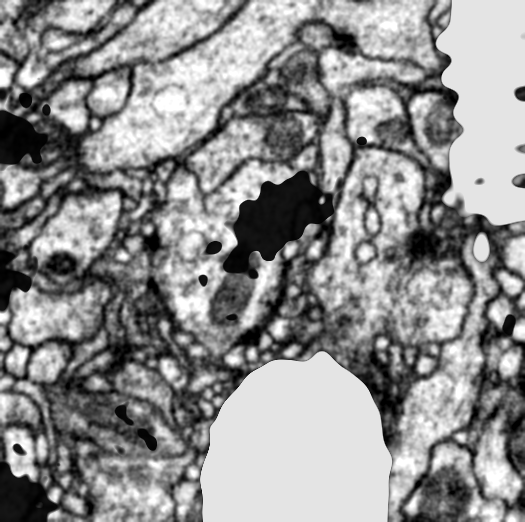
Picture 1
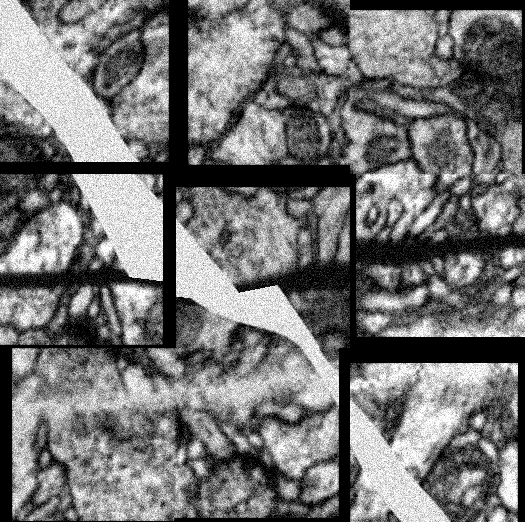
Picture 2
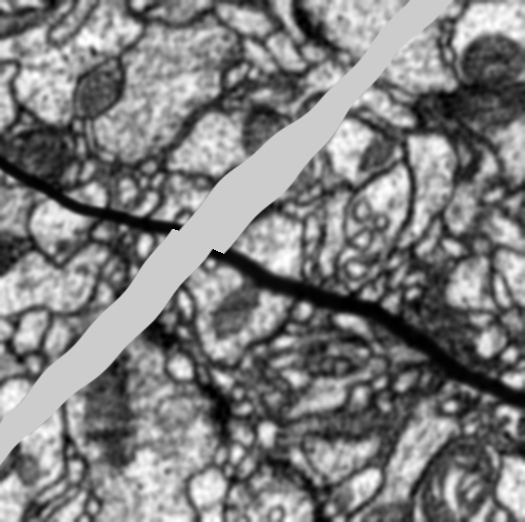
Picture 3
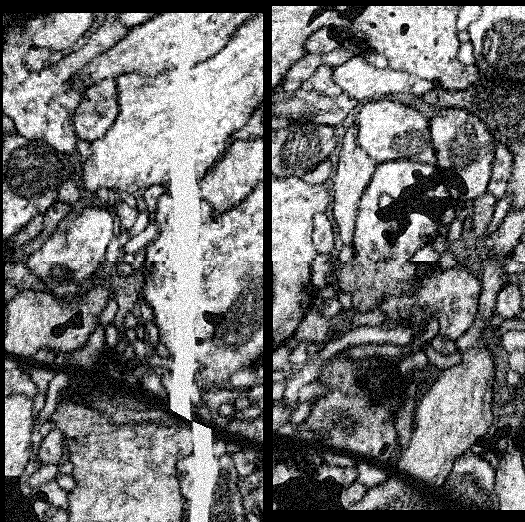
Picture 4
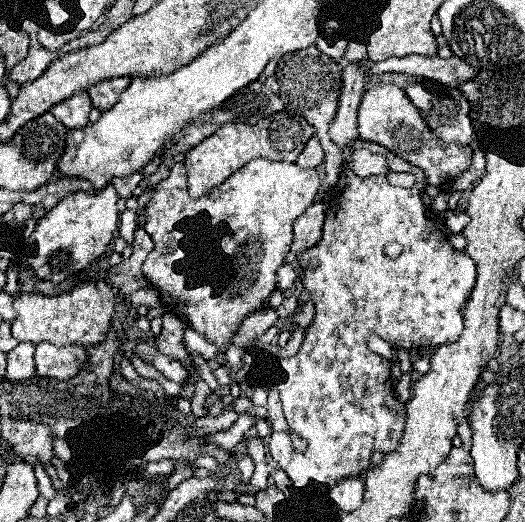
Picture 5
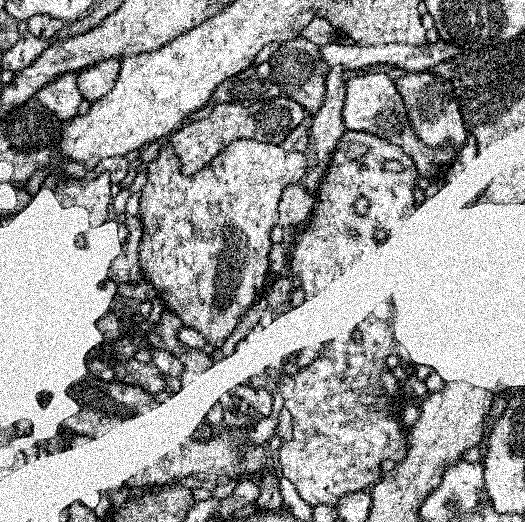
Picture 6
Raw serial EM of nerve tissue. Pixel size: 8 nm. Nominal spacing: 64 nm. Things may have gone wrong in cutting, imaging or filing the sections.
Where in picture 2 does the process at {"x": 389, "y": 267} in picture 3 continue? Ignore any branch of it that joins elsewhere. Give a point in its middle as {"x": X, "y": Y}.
{"x": 432, "y": 214}

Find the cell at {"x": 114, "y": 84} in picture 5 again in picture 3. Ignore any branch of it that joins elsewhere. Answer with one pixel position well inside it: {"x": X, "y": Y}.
{"x": 97, "y": 91}

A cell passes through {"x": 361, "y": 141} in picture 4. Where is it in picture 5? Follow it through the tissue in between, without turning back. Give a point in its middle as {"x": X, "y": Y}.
{"x": 386, "y": 117}

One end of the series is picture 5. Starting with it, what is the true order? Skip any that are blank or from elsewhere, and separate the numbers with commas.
5, 6, 1, 4, 2, 3

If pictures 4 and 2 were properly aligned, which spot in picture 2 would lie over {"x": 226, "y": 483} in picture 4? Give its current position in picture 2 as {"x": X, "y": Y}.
{"x": 190, "y": 494}

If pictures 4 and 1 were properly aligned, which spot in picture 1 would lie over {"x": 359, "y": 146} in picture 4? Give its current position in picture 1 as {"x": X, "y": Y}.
{"x": 340, "y": 134}

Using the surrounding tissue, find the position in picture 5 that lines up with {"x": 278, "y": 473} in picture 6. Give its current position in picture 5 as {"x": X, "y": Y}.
{"x": 268, "y": 459}

